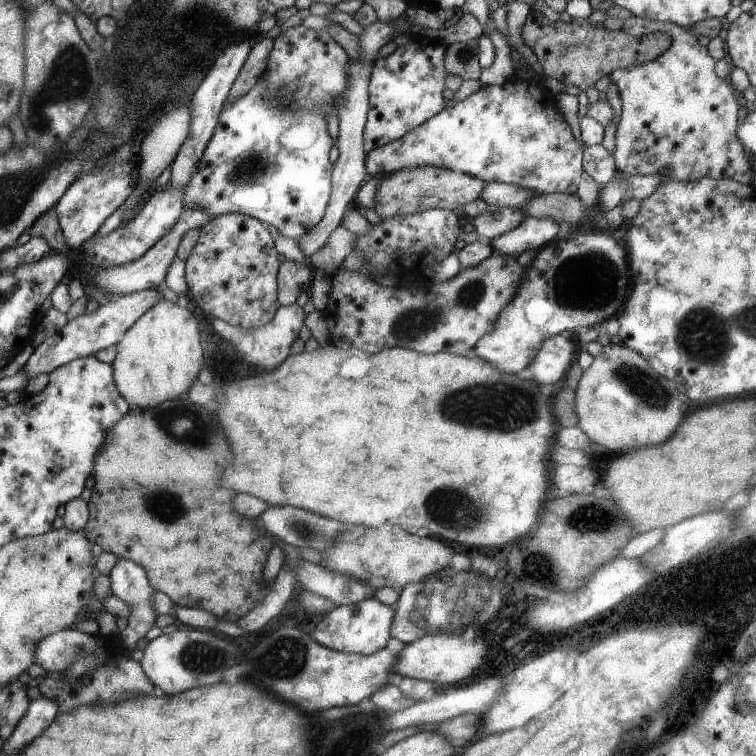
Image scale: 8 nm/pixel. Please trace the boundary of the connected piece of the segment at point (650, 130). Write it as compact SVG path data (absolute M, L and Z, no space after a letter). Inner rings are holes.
M632 15L623 28L633 37L648 33L666 33L670 37L669 49L652 61L616 68L610 74L617 84L622 101L622 114L615 133L615 165L624 174L653 175L664 173L674 181L699 181L704 177L733 178L748 185L752 182L752 164L746 150L736 138L738 128L738 98L734 87L714 74L714 59L707 47L698 43L698 37L690 30L673 22L654 21Z

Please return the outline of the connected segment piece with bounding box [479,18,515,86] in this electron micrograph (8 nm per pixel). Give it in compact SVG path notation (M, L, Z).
M490 18L483 32L490 37L490 41L496 42L496 62L493 62L492 66L489 66L487 69L482 68L479 78L480 82L483 85L490 86L502 85L515 75L514 64L511 59L511 48L504 35L496 30Z

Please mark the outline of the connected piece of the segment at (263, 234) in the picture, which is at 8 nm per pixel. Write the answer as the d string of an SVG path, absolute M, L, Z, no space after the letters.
M238 213L216 215L200 229L200 234L190 256L185 260L185 277L189 286L189 297L196 300L206 314L245 329L255 329L274 320L276 308L276 272L278 252L268 228L254 217Z

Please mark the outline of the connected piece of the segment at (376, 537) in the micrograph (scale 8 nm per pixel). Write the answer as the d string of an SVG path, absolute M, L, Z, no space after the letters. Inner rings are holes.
M356 526L350 532L345 532L344 536L340 538L340 542L325 551L320 551L324 559L320 565L324 565L328 570L342 573L356 580L367 582L372 588L381 589L385 586L393 588L399 594L409 583L419 583L420 580L432 576L432 574L439 574L442 568L450 566L452 560L452 548L448 548L444 541L438 542L436 538L418 537L417 535L404 532L398 526L380 526L380 528L364 528L364 526Z

